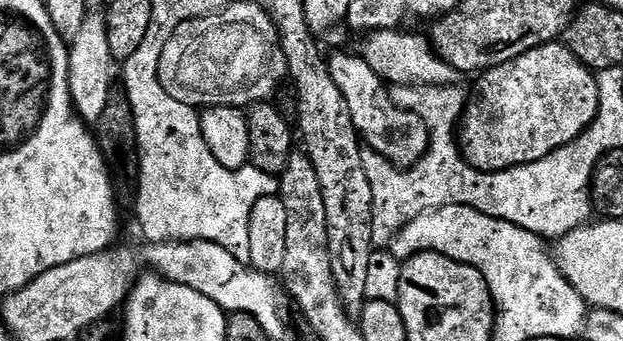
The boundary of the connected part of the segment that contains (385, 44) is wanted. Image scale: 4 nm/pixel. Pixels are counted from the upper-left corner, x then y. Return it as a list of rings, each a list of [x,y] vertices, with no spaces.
[[[399,29],[370,32],[359,49],[360,56],[378,77],[392,86],[444,87],[455,83],[457,72],[442,59],[430,38],[405,32]]]

